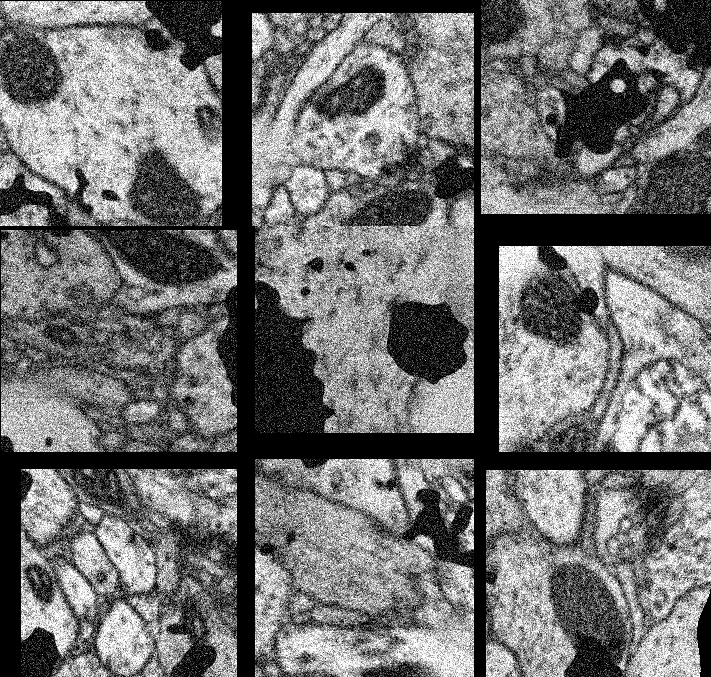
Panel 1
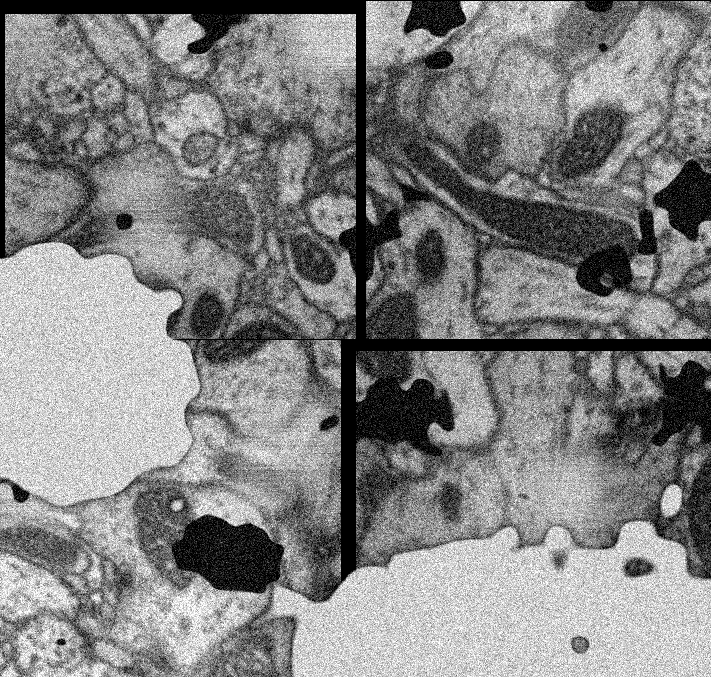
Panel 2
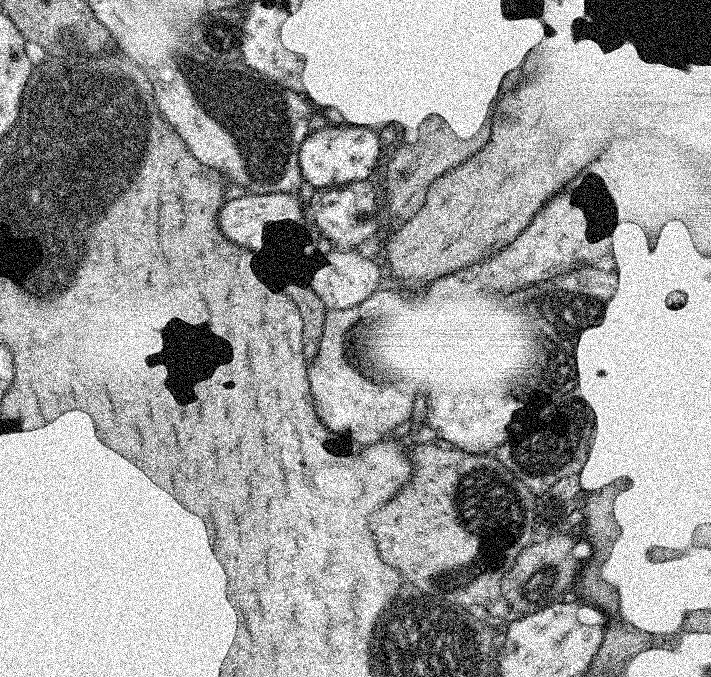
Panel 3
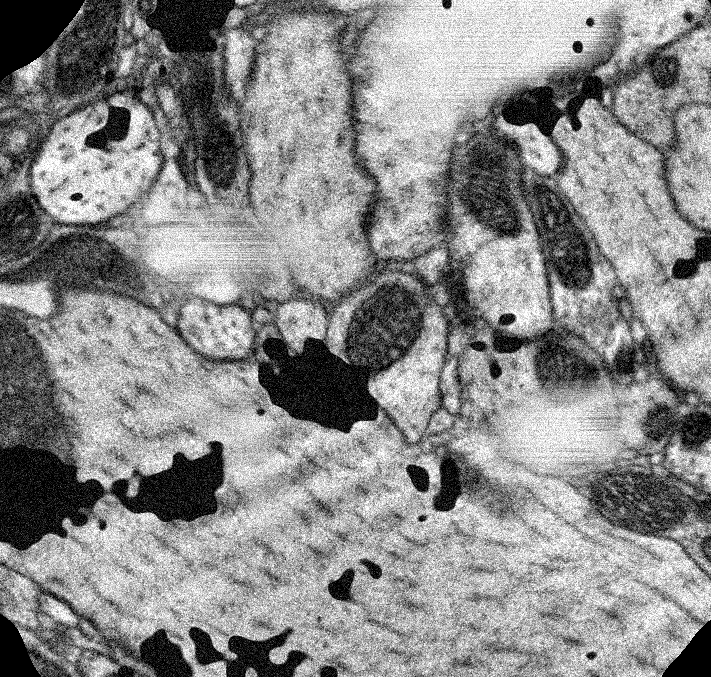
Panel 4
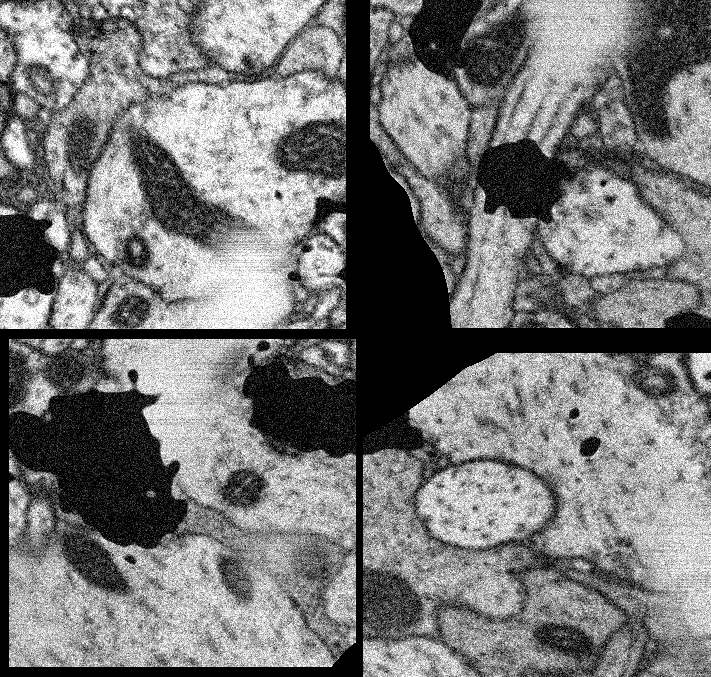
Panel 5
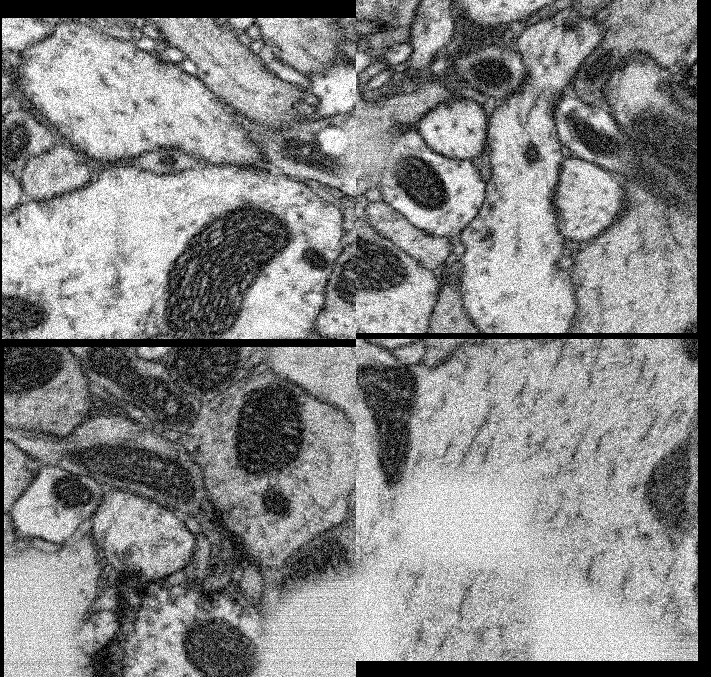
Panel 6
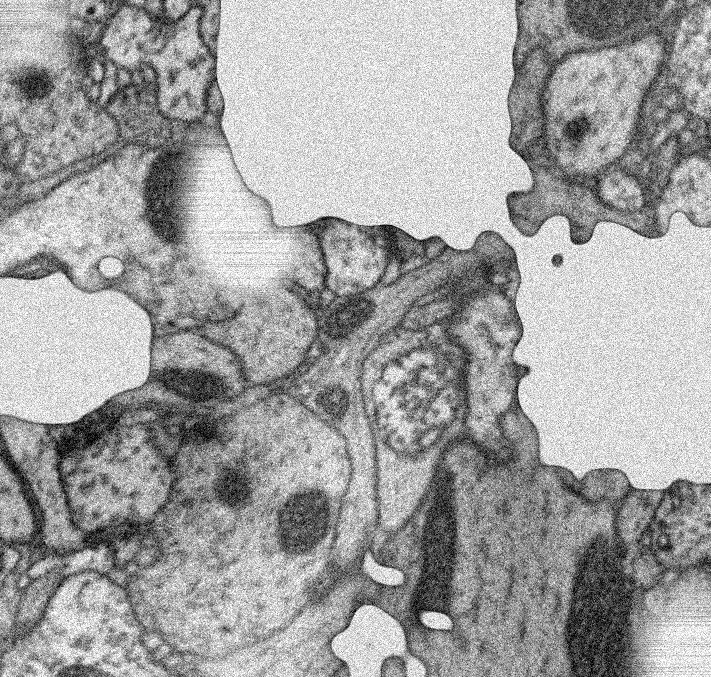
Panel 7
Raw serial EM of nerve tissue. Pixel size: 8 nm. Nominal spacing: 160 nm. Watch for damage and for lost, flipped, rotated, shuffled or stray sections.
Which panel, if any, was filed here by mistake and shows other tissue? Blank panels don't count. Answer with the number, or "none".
none

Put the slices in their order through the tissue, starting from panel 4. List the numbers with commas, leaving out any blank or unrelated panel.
4, 3, 6, 2, 5, 7, 1

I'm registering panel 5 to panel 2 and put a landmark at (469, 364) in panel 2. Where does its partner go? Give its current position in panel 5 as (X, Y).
(652, 80)

